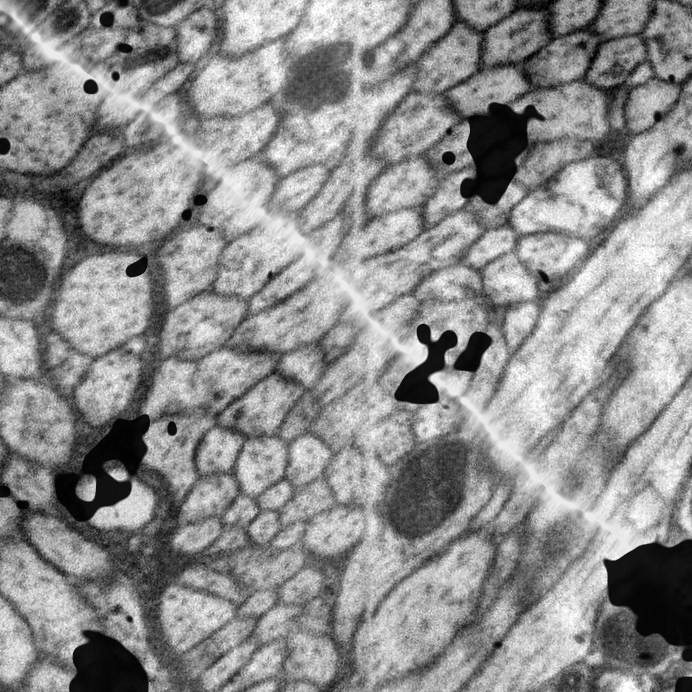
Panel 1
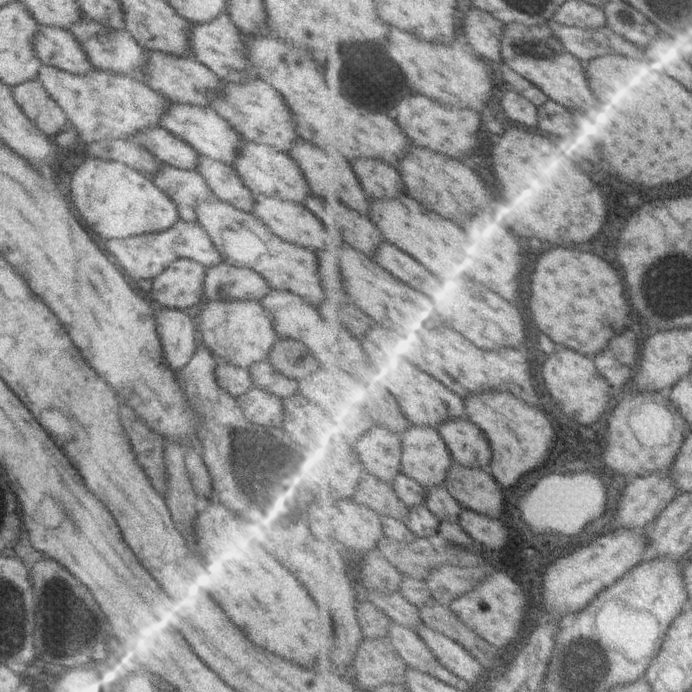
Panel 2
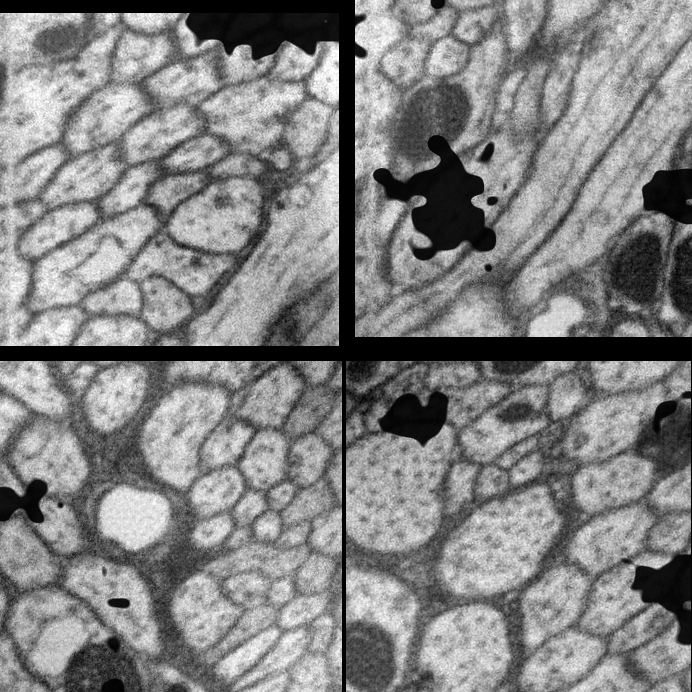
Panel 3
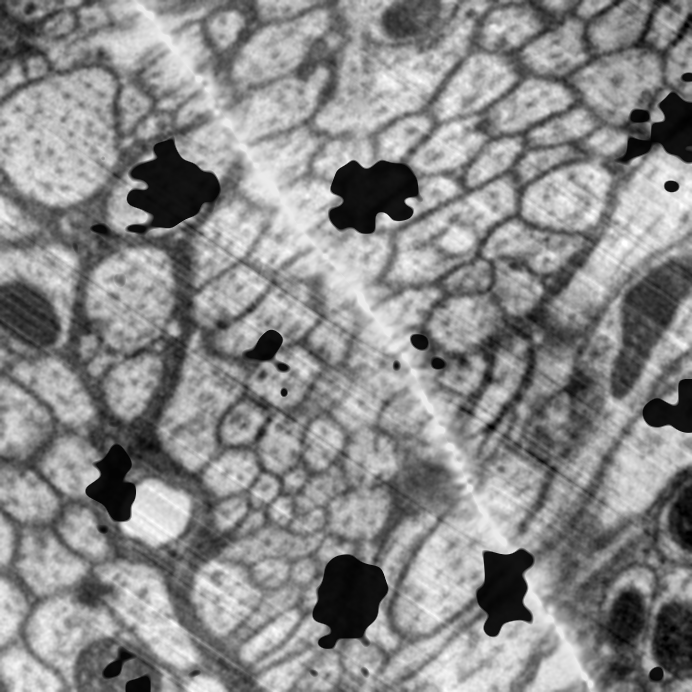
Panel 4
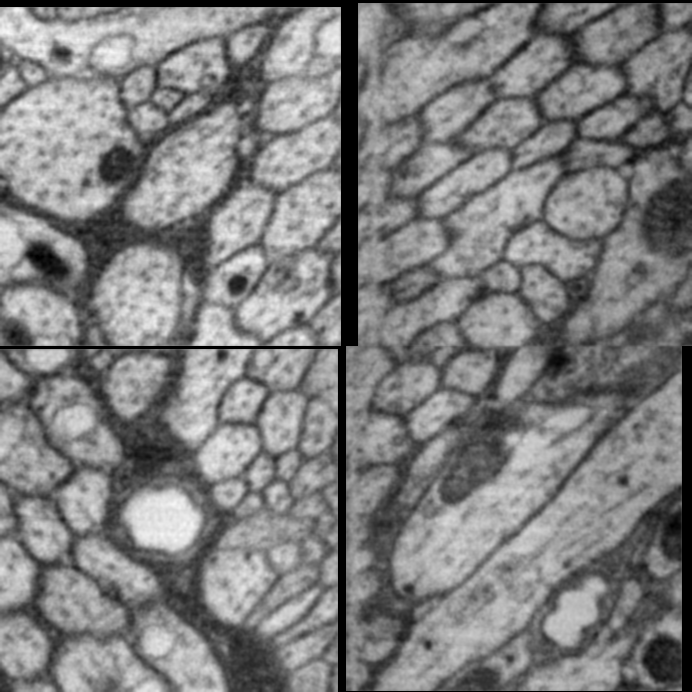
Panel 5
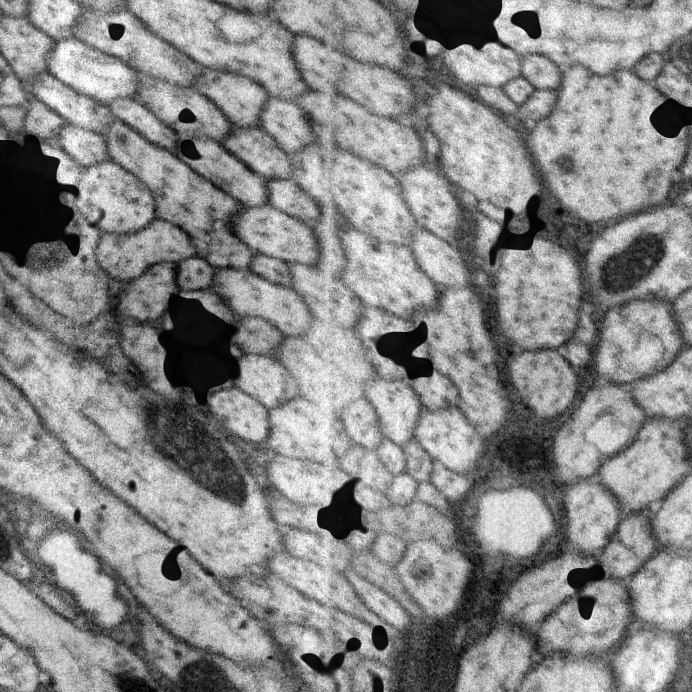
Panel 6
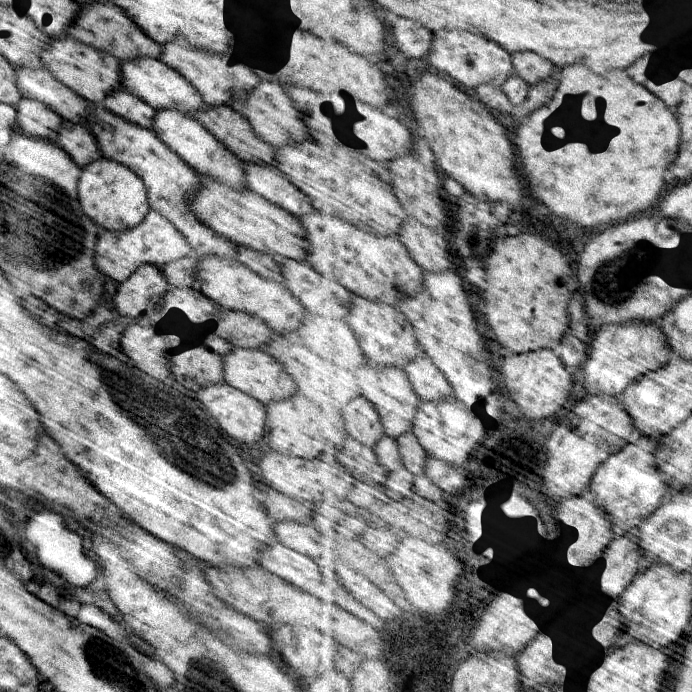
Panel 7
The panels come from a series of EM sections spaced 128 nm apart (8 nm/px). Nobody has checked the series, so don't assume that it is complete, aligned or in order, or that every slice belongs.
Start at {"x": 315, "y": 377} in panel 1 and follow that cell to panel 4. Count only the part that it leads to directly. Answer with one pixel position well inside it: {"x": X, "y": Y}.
{"x": 330, "y": 341}

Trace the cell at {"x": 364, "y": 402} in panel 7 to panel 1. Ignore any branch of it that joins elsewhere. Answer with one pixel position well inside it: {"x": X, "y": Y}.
{"x": 308, "y": 456}

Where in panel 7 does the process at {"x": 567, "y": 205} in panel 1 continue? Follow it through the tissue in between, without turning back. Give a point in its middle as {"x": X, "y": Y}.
{"x": 112, "y": 198}

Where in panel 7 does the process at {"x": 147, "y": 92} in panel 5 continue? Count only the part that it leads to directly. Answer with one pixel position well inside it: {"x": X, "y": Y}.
{"x": 534, "y": 69}

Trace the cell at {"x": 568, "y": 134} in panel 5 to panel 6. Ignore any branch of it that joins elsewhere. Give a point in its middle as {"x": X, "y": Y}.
{"x": 132, "y": 115}

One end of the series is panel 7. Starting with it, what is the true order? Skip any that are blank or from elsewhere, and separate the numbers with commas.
7, 6, 5, 4, 3, 2, 1

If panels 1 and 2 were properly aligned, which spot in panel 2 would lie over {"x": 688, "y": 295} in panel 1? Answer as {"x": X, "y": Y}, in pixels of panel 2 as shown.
{"x": 1, "y": 296}

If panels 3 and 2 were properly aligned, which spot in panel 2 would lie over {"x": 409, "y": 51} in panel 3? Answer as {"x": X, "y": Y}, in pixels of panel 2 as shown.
{"x": 294, "y": 402}

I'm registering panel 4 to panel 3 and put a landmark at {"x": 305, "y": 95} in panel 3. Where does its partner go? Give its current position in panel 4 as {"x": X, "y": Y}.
{"x": 654, "y": 76}

